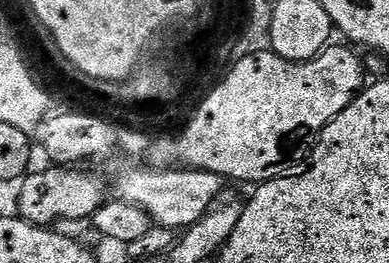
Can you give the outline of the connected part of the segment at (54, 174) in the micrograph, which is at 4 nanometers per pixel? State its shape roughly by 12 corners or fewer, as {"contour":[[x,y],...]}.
{"contour":[[49,165],[19,183],[33,226],[91,219],[109,201],[96,174]]}

